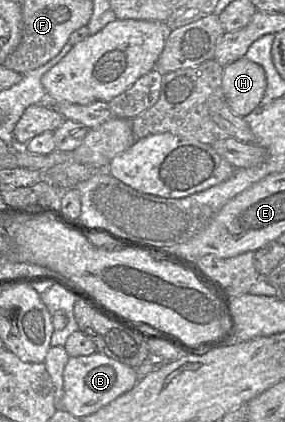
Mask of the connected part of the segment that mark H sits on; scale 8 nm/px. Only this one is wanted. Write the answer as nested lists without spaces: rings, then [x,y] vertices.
[[[240,58],[224,67],[221,88],[226,105],[241,117],[252,112],[262,100],[266,78],[262,68]]]

